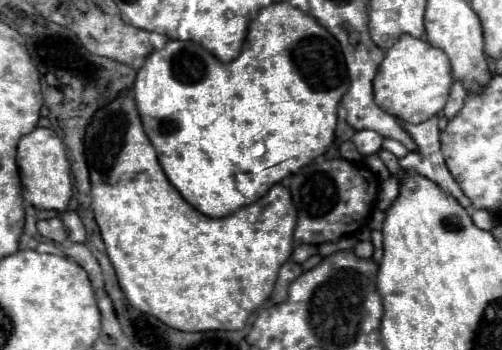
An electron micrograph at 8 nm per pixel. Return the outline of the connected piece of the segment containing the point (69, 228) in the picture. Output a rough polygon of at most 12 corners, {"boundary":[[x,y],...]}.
{"boundary":[[64,212],[68,238],[72,242],[86,240],[84,224],[76,212]]}

